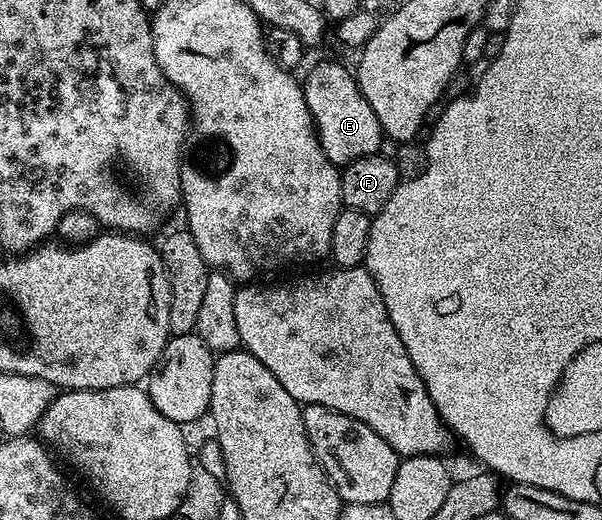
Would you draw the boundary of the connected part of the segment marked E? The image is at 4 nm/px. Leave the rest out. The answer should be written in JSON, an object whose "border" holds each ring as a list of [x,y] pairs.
{"border":[[[321,61],[303,77],[303,88],[317,138],[333,165],[344,167],[355,159],[372,157],[380,150],[377,148],[383,142],[381,124],[375,119],[375,111],[371,111],[371,103],[367,103],[350,66],[348,69],[337,61]]]}

